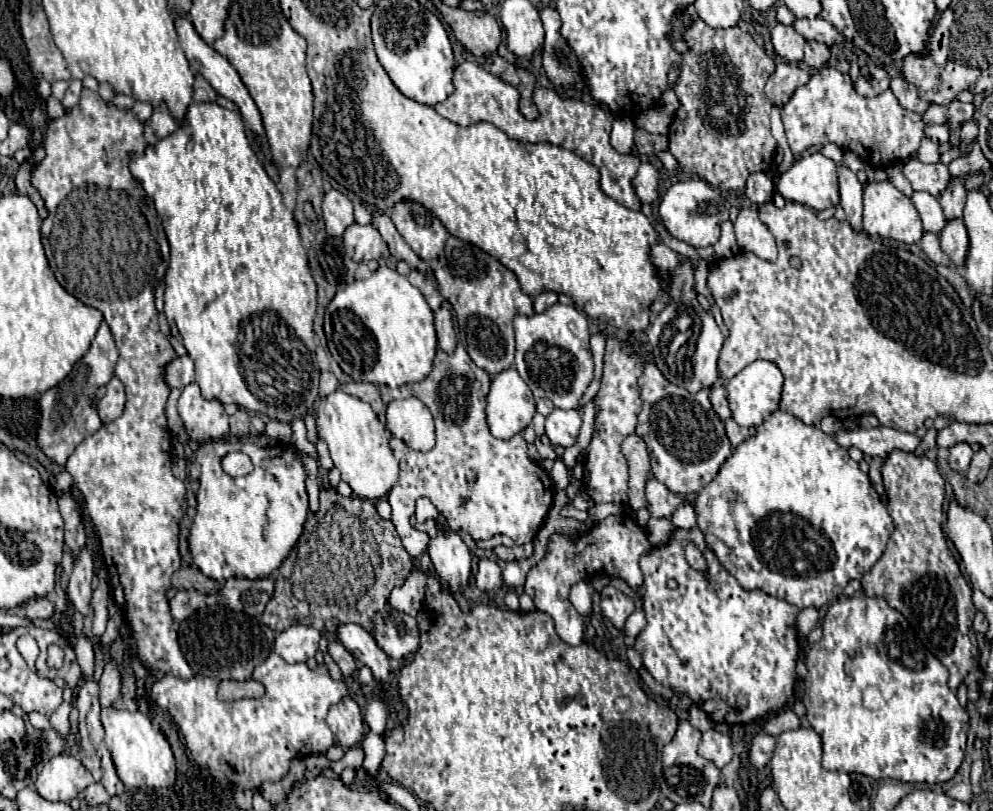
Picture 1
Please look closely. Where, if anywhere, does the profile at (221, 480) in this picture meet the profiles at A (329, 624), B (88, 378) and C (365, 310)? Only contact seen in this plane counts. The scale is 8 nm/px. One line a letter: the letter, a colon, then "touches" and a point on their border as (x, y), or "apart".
A: touches (294, 545)
B: apart
C: apart

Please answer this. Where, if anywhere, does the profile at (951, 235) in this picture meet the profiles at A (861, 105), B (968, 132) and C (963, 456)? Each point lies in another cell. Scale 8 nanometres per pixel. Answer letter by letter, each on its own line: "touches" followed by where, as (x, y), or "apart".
A: apart
B: apart
C: apart

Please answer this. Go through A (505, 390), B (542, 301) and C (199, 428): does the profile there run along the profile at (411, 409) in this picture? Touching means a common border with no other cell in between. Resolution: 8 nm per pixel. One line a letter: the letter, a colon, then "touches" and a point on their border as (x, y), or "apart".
A: apart
B: apart
C: apart

